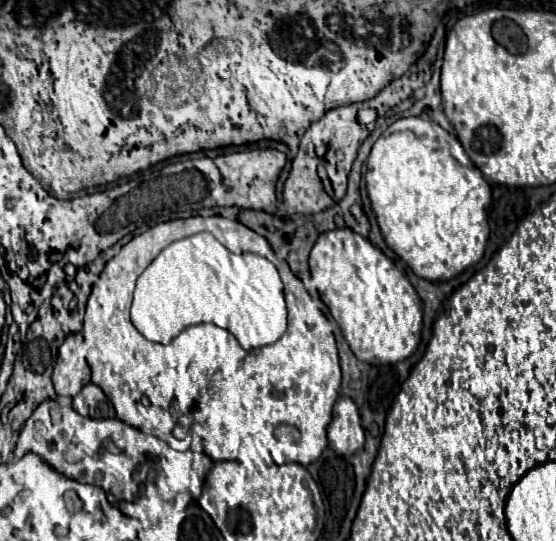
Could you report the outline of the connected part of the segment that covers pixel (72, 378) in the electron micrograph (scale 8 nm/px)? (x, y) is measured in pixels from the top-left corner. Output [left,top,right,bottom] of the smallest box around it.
[52,333,91,398]

